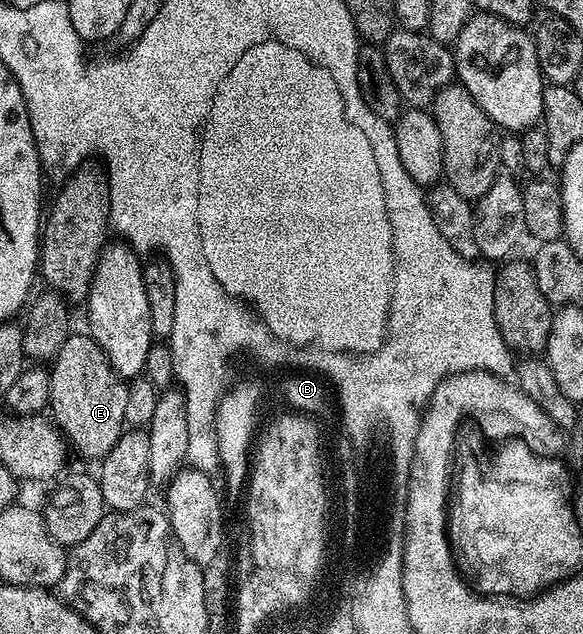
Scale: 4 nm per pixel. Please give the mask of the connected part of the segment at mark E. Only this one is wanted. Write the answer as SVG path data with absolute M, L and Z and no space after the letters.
M71 334L59 346L59 354L53 357L49 372L48 411L76 455L78 452L83 459L94 462L105 459L111 446L126 431L128 393L126 381L118 376L92 336Z

